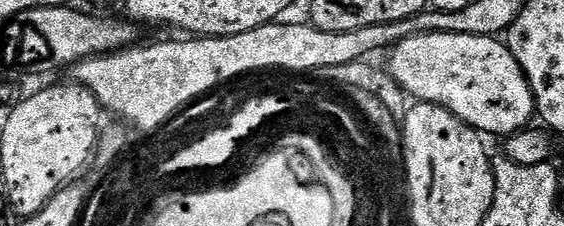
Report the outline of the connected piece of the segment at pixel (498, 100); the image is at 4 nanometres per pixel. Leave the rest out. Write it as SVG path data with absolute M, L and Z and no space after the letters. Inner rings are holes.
M428 33L427 35L413 35L399 43L395 43L389 55L390 63L388 62L388 70L390 75L406 90L407 96L409 96L411 100L420 103L434 103L437 107L448 109L456 118L462 119L467 125L474 128L475 131L481 133L483 136L502 135L501 137L509 137L515 135L518 131L529 128L531 126L530 118L532 120L535 118L536 108L534 106L534 94L530 88L530 83L526 80L522 66L518 64L516 57L501 38L492 35L465 35L464 33Z

